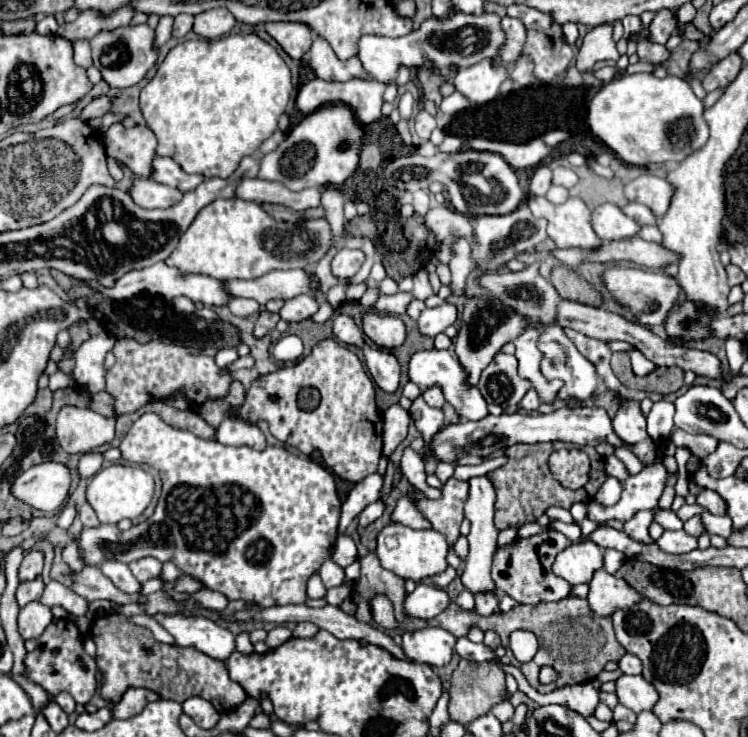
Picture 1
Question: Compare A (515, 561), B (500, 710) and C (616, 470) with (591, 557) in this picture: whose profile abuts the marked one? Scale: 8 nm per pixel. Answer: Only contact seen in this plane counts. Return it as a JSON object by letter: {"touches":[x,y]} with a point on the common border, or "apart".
{"A":{"touches":[554,572]},"B":"apart","C":"apart"}

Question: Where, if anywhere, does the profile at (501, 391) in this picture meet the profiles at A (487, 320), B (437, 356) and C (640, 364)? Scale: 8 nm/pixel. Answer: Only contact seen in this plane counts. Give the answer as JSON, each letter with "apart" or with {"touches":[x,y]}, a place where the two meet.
{"A":{"touches":[485,367]},"B":{"touches":[482,396]},"C":"apart"}

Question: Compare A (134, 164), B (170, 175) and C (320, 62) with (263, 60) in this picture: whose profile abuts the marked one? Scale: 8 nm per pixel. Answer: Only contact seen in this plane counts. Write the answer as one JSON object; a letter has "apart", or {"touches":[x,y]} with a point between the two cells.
{"A":{"touches":[156,139]},"B":{"touches":[182,166]},"C":"apart"}

